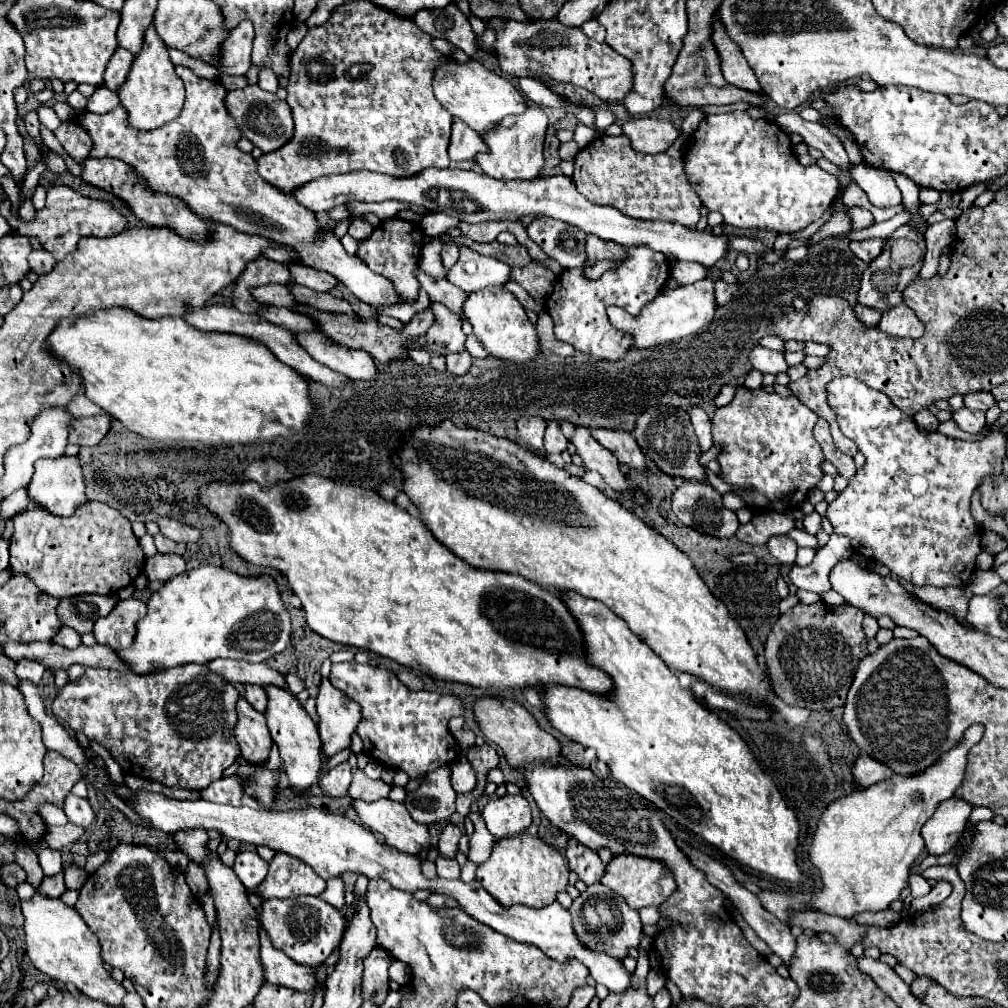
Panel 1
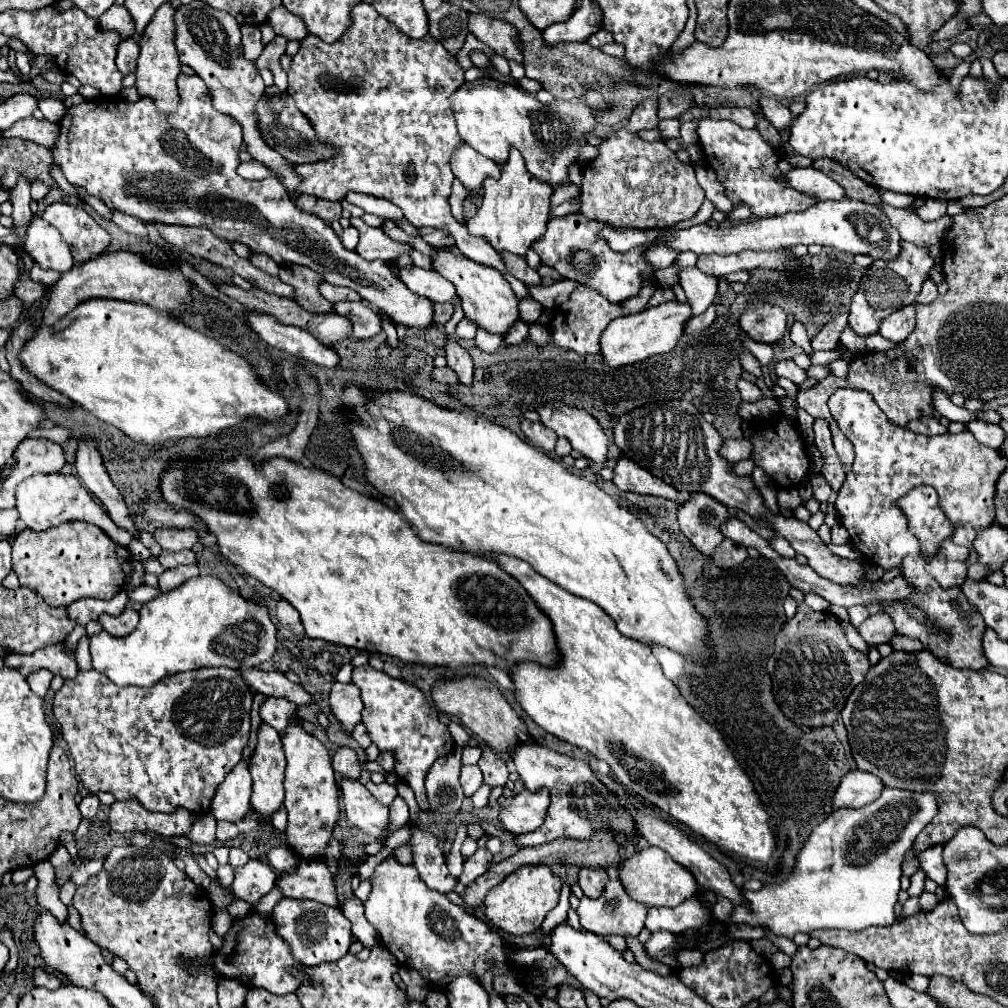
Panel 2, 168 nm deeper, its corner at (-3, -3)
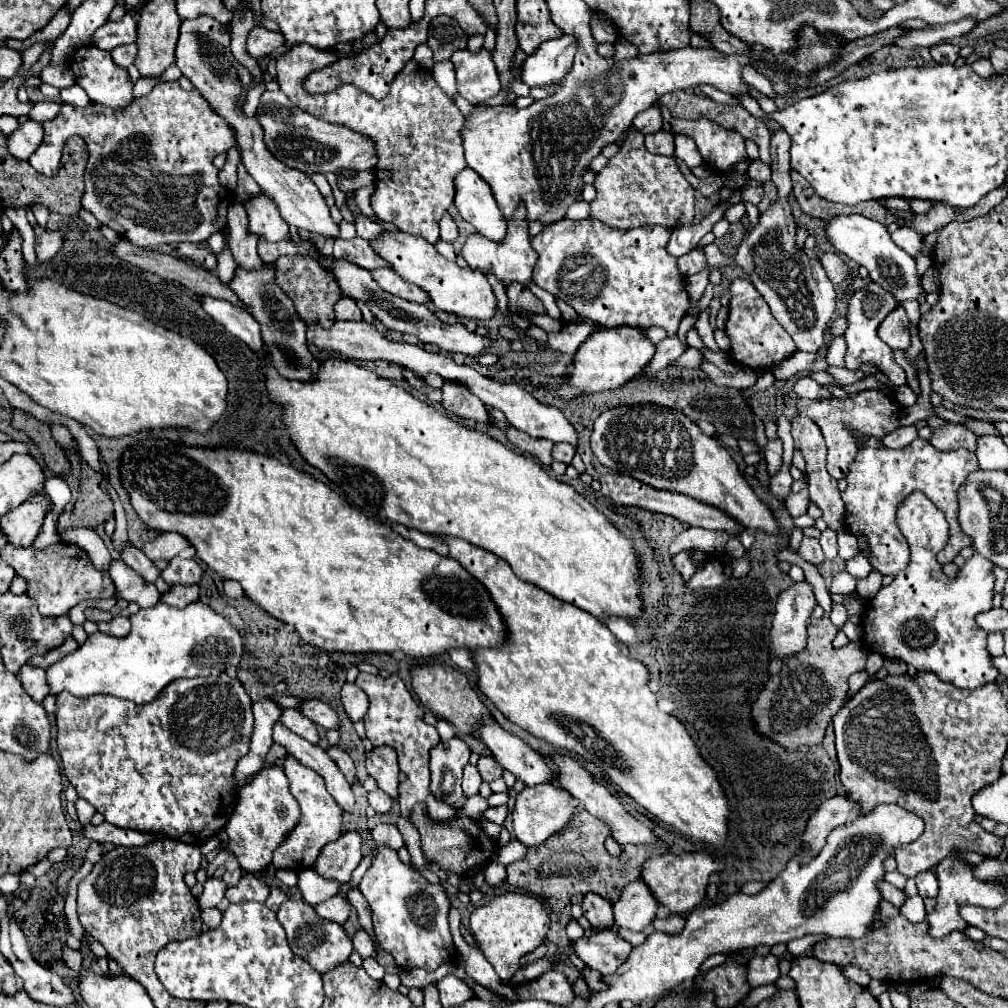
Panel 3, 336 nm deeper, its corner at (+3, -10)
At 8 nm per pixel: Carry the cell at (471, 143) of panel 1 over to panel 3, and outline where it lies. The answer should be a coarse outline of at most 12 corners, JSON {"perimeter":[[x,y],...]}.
{"perimeter":[[465,167],[455,205],[479,235],[501,243],[507,223],[491,187]]}

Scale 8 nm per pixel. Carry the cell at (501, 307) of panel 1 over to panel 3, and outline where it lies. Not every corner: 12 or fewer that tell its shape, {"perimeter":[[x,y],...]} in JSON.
{"perimeter":[[383,231],[369,245],[435,309],[487,321],[497,299],[483,273],[425,239]]}

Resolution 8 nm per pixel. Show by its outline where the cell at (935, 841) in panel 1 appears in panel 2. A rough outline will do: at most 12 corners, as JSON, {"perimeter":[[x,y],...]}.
{"perimeter":[[935,844],[919,852],[925,874],[939,886],[945,884],[943,846]]}

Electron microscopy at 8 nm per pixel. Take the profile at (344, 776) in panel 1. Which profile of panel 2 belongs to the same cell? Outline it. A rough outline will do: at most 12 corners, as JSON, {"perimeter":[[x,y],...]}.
{"perimeter":[[339,748],[333,770],[359,780],[361,762],[351,748]]}

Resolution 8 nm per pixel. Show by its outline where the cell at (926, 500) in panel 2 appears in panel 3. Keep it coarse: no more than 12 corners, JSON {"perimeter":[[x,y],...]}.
{"perimeter":[[915,491],[911,563],[861,615],[869,653],[959,689],[999,675],[975,617],[993,563],[949,579],[945,516]]}

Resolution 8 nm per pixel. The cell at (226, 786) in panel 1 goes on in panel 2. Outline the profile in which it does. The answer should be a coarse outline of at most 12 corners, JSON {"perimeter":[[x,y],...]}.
{"perimeter":[[239,762],[217,788],[209,812],[239,822],[249,810],[251,774]]}

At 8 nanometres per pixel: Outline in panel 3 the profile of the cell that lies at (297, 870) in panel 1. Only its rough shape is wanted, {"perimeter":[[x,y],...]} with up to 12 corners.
{"perimeter":[[343,897],[317,905],[323,919],[343,925],[351,915],[351,905]]}

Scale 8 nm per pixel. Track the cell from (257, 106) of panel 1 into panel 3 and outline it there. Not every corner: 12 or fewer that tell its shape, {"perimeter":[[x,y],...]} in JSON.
{"perimeter":[[261,95],[267,149],[303,173],[371,171],[373,139]]}

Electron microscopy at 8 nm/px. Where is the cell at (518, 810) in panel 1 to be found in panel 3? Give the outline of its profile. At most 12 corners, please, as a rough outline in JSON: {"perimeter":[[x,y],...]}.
{"perimeter":[[539,783],[515,801],[515,837],[541,845],[569,827],[577,799]]}

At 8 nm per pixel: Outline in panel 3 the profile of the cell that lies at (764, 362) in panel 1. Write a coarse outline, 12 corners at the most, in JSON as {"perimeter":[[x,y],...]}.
{"perimeter":[[801,377],[793,387],[803,399],[831,399],[833,395],[811,377]]}

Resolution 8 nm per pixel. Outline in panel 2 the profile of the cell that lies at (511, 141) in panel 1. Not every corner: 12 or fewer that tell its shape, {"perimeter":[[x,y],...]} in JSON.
{"perimeter":[[517,148],[483,182],[467,222],[501,252],[525,256],[545,232],[553,188]]}

